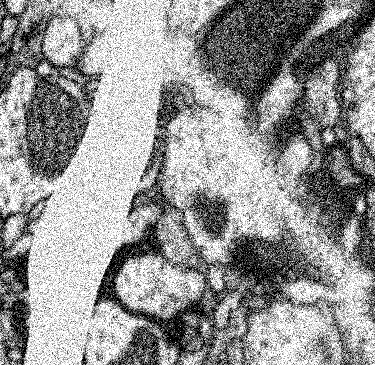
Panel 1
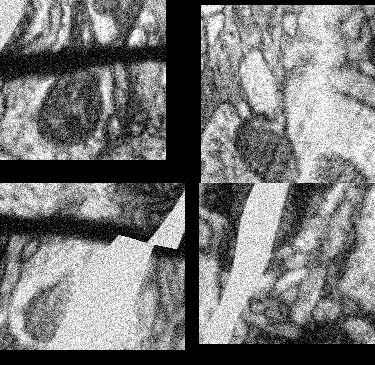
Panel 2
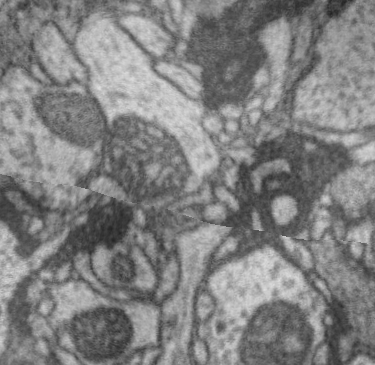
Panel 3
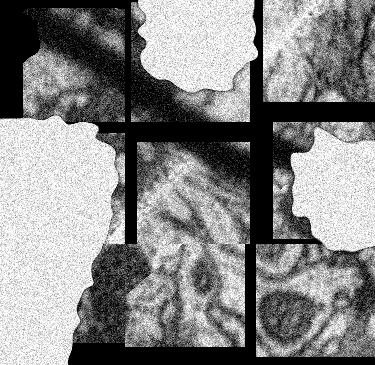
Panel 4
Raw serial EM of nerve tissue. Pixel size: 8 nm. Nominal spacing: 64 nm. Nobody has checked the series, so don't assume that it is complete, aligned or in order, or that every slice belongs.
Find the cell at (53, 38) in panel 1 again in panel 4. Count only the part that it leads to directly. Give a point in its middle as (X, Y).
(286, 89)

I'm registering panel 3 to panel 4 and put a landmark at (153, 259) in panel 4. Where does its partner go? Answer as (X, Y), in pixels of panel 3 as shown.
(243, 318)

